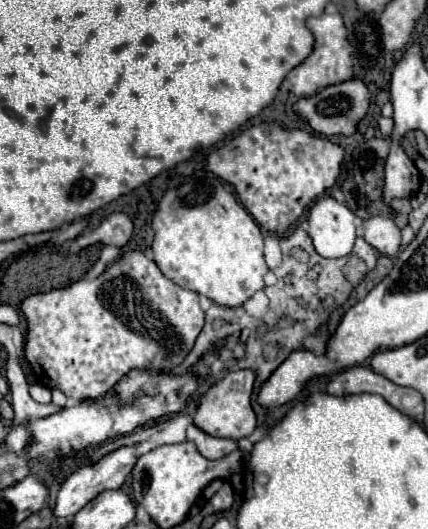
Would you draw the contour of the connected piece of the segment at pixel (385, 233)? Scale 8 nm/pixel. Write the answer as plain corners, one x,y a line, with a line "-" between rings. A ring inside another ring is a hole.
372,217
364,221
364,239
386,257
400,251
400,227
390,217

